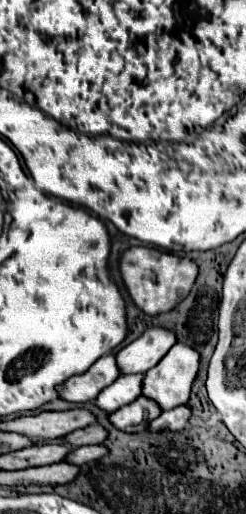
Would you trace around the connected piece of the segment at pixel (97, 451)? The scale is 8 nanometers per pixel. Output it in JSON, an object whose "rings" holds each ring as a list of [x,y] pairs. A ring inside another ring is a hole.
{"rings":[[[99,444],[99,446],[83,446],[83,448],[75,448],[65,460],[71,462],[71,464],[81,466],[81,464],[87,464],[87,462],[103,458],[103,454],[107,454],[107,448],[103,444]]]}

